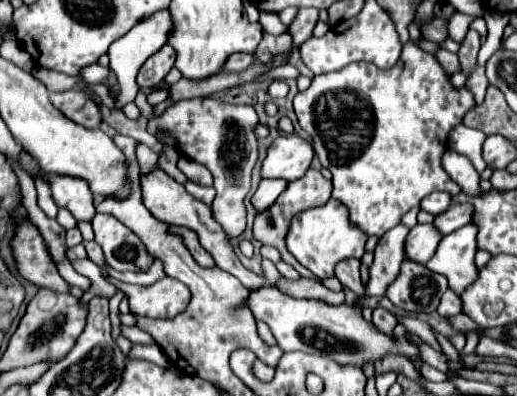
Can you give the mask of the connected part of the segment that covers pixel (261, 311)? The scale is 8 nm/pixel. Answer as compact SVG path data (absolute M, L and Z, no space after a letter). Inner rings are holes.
M262 286L250 292L244 306L248 306L248 310L256 320L262 320L268 324L274 338L278 340L278 346L284 352L300 350L316 356L328 356L338 364L356 364L356 366L362 366L368 360L376 362L380 356L384 356L384 352L400 352L408 360L420 356L416 346L404 338L406 328L402 324L394 328L394 334L398 336L398 340L392 340L390 336L386 336L384 332L368 324L362 318L360 308L352 304L330 306L318 300L298 300L280 292L278 288Z

